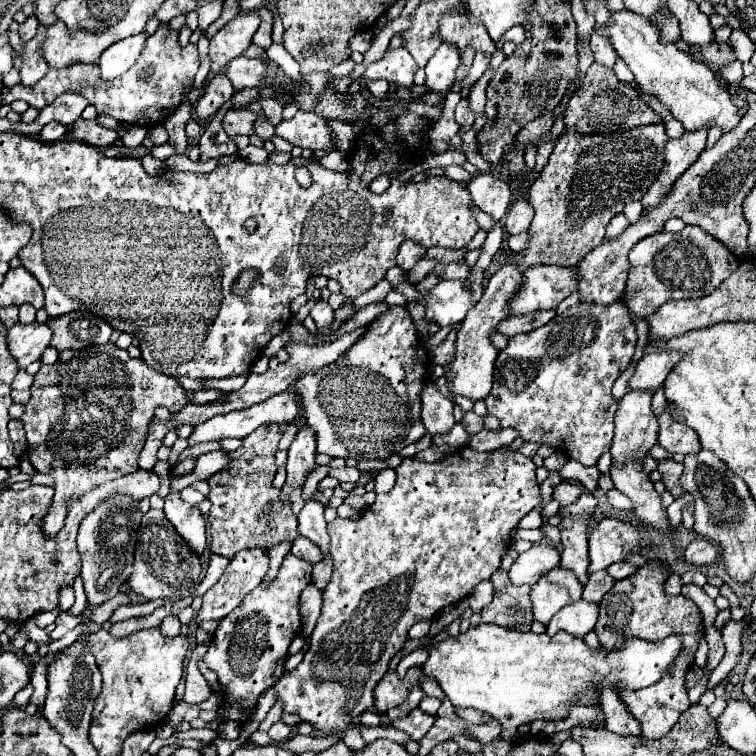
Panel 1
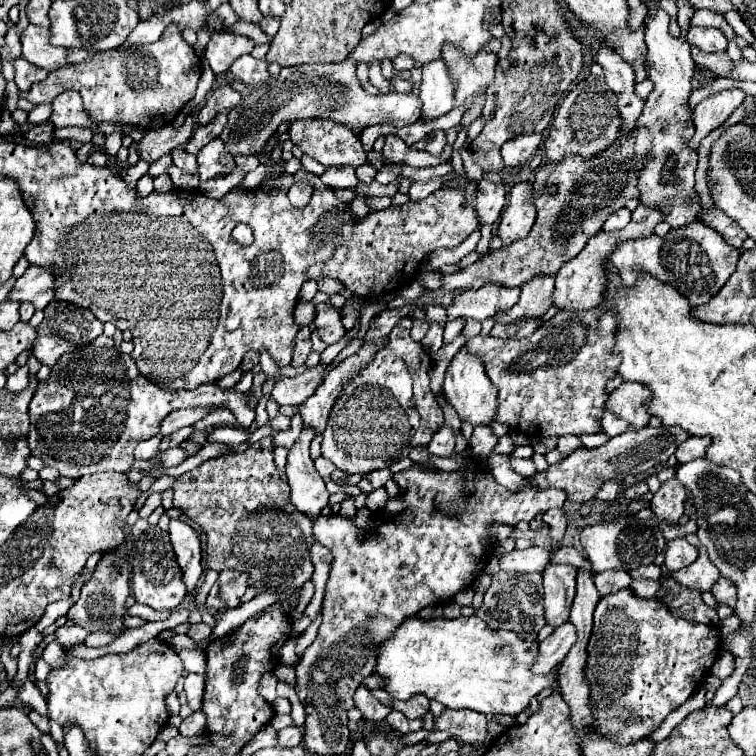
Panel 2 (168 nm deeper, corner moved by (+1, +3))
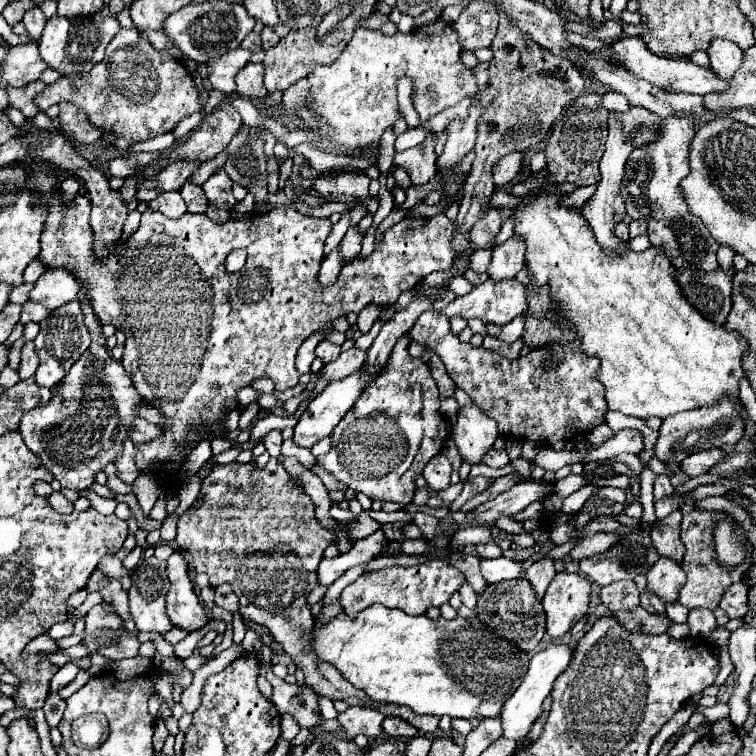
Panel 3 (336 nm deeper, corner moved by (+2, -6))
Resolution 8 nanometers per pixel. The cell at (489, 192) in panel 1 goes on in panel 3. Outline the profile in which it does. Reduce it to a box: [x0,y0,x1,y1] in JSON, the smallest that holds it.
[471,209,501,249]

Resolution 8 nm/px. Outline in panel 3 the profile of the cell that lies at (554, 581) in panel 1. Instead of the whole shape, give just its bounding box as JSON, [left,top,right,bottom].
[543,573,591,639]

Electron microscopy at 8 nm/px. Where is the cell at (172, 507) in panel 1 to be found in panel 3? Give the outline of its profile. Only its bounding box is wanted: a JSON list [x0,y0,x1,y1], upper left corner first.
[167,551,209,633]

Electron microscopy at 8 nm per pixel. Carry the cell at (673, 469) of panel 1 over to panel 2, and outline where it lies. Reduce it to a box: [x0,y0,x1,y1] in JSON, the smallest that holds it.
[650,478,686,524]

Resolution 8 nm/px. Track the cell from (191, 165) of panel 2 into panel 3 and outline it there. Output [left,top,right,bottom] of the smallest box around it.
[181,181,209,213]

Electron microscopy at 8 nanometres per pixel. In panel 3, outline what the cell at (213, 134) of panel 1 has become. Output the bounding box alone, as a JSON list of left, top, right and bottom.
[203,169,237,209]

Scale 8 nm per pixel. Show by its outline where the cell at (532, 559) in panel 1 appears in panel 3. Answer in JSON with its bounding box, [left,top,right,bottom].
[481,557,523,583]

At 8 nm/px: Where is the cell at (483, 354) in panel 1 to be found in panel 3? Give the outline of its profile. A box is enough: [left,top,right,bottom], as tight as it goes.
[453,405,497,465]

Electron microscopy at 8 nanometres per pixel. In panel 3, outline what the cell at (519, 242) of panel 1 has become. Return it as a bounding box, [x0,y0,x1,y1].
[469,249,491,273]

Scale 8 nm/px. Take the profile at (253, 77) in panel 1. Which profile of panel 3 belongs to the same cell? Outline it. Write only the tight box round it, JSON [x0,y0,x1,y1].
[237,63,267,99]

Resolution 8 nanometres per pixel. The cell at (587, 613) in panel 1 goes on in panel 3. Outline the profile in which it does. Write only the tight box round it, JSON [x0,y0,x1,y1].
[501,643,571,741]

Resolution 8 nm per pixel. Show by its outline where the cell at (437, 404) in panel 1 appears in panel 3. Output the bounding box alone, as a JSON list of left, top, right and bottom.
[423,453,451,491]

